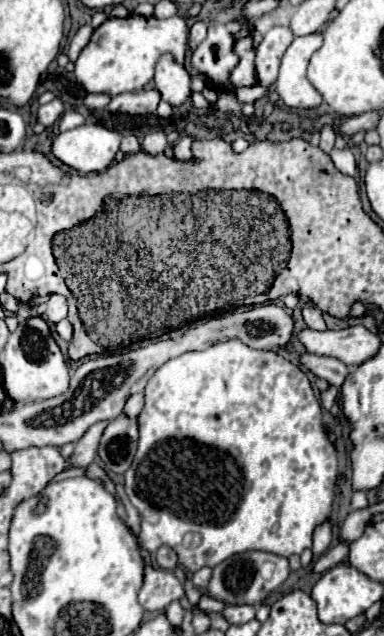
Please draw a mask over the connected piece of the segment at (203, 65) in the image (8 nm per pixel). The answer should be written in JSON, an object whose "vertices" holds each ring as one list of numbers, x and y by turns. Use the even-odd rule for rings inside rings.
{"vertices":[[227,21,211,25,205,41,193,51,191,63,199,69,207,85,221,91,221,85,229,81,231,69,237,65,239,57,233,53,233,33,239,29,239,21]]}

